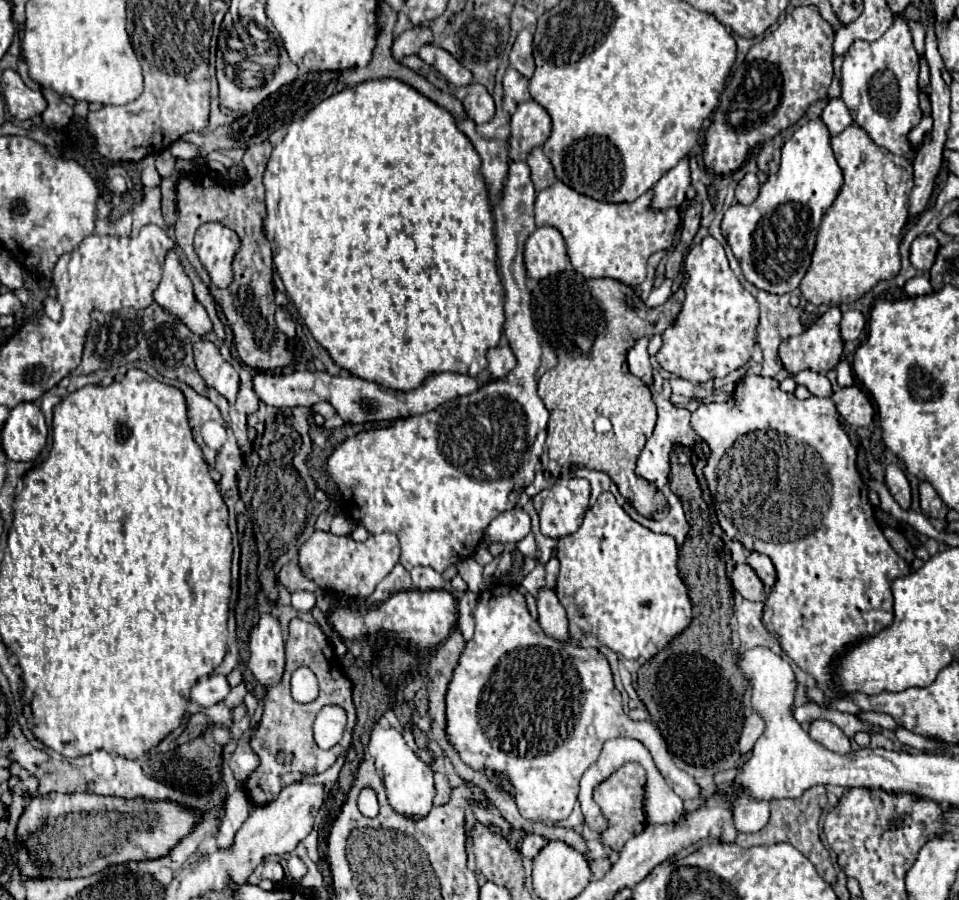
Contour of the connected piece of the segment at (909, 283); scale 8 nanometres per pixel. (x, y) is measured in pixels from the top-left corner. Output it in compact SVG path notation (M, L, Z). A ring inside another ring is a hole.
M914 276L914 278L906 280L902 292L904 292L906 296L926 296L926 294L932 292L932 286L930 286L928 278L924 278L924 276Z

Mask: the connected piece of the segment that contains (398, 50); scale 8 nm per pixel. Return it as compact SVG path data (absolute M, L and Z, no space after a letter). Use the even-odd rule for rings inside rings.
M414 26L412 30L406 30L402 32L394 44L392 44L392 56L396 62L400 62L402 58L406 56L416 56L418 50L424 46L424 44L430 44L432 42L432 32L430 28L418 28Z

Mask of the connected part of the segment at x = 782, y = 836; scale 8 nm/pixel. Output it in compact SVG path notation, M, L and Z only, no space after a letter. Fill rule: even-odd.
M814 786L814 788L806 790L800 798L794 798L794 800L788 800L788 798L786 800L772 800L770 806L772 806L772 816L770 816L768 826L764 826L760 832L754 832L754 834L738 834L736 844L742 848L752 848L752 846L760 846L760 844L780 844L780 842L792 844L796 850L800 850L814 864L818 874L828 884L834 884L836 870L834 870L830 856L828 856L826 848L822 846L820 836L818 836L818 818L822 814L822 808L826 806L824 786Z

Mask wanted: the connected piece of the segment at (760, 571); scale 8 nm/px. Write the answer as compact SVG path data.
M752 552L748 556L748 564L758 574L758 578L764 582L766 588L772 588L772 584L776 584L776 568L774 568L772 560L768 560L768 556Z

